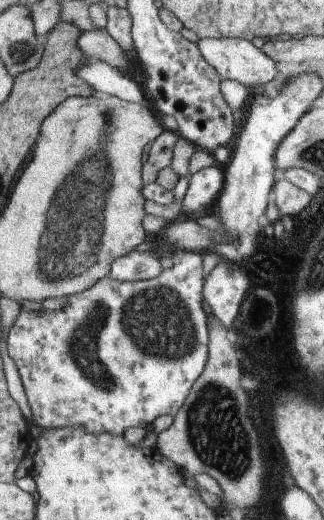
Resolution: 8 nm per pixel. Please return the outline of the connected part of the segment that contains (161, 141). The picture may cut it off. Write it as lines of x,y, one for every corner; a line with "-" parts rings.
166,129
150,146
148,160
144,163
143,181
145,185
156,181
159,172
172,165
174,149
181,135

